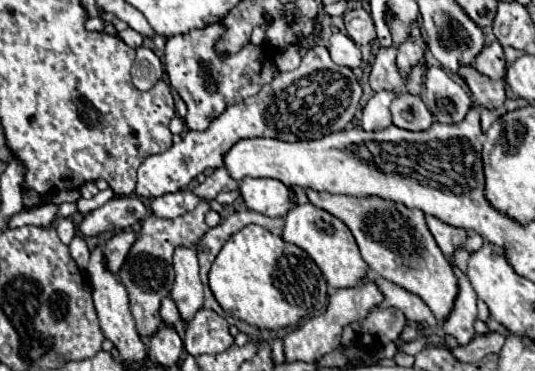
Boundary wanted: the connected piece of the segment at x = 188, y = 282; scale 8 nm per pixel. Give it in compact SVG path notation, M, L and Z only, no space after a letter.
M177 246L173 252L175 282L171 296L177 302L183 320L191 320L199 308L203 308L203 286L199 280L199 264L195 248Z

